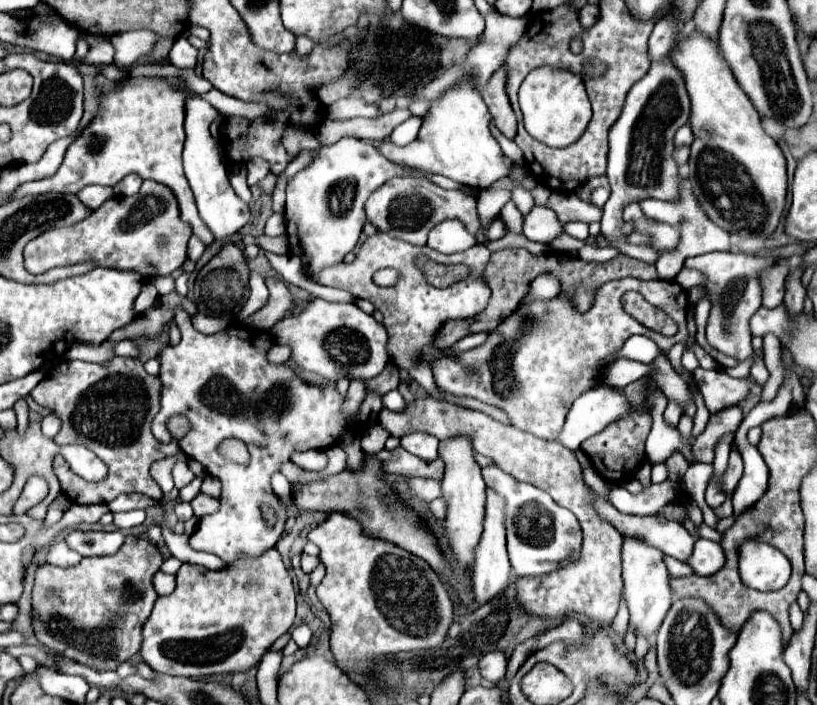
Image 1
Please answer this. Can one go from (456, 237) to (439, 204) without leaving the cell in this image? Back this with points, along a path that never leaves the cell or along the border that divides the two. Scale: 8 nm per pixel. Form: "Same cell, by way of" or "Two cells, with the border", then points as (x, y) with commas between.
Two cells, with the border (426, 245), (429, 232), (437, 224), (448, 219), (459, 219), (467, 228), (468, 233), (476, 237)

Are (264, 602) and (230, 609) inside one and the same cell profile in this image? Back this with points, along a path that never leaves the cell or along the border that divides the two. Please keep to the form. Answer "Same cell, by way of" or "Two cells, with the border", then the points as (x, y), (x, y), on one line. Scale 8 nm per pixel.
Same cell, by way of (247, 606)

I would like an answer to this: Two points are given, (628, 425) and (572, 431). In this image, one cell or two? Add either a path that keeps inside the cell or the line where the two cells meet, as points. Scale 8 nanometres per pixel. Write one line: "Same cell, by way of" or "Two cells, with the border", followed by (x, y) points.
Two cells, with the border (580, 448), (587, 438), (599, 434), (611, 422), (631, 412), (632, 406), (627, 398), (624, 398), (620, 390)

